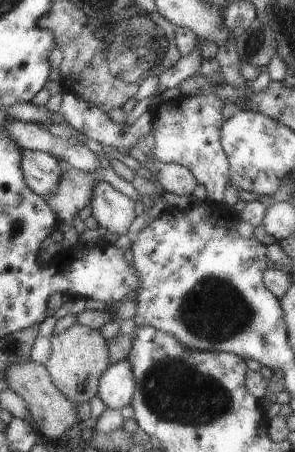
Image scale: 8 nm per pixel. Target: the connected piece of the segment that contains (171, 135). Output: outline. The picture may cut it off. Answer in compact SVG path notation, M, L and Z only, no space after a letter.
M217 94L179 96L161 101L153 113L153 129L150 137L154 140L152 154L162 164L179 164L189 168L197 183L206 188L207 200L223 202L226 187L230 185L230 165L221 147L221 128L225 123L222 109L225 103Z

